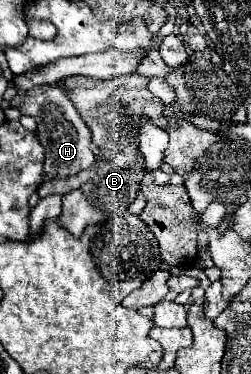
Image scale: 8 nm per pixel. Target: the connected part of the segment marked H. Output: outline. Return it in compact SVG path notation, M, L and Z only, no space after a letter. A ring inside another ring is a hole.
M41 86L26 93L18 108L22 115L29 114L37 120L37 136L45 148L45 174L49 176L73 176L95 162L91 152L91 130L77 116L77 108L71 104L65 90L59 86Z

